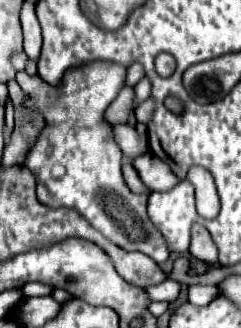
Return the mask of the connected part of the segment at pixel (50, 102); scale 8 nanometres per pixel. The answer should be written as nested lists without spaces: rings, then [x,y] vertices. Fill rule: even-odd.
[[[91,61],[79,67],[71,67],[65,71],[61,85],[49,85],[45,83],[39,75],[27,75],[25,71],[17,73],[17,83],[27,95],[25,107],[27,109],[37,109],[43,119],[45,127],[39,131],[37,139],[33,141],[31,149],[27,151],[25,157],[25,167],[35,175],[37,181],[37,197],[41,203],[49,207],[75,207],[79,209],[81,215],[97,229],[101,231],[107,239],[111,239],[115,245],[127,249],[127,251],[141,251],[149,255],[155,263],[165,263],[169,257],[169,247],[165,237],[159,233],[159,229],[151,223],[147,215],[147,197],[145,195],[131,195],[127,189],[123,175],[121,175],[121,151],[119,145],[115,143],[113,137],[113,125],[105,121],[105,109],[109,103],[117,97],[117,93],[125,85],[125,75],[127,67],[121,63],[111,63],[111,61]]]

